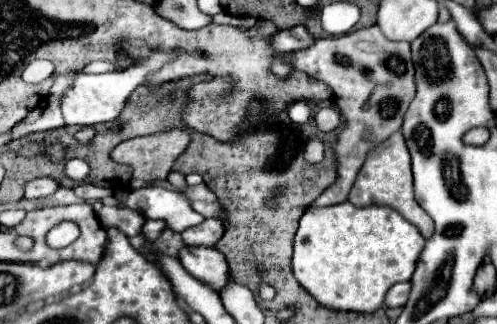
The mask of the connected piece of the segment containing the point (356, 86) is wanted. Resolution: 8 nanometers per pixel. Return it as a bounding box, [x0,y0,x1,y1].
[272,25,416,207]

